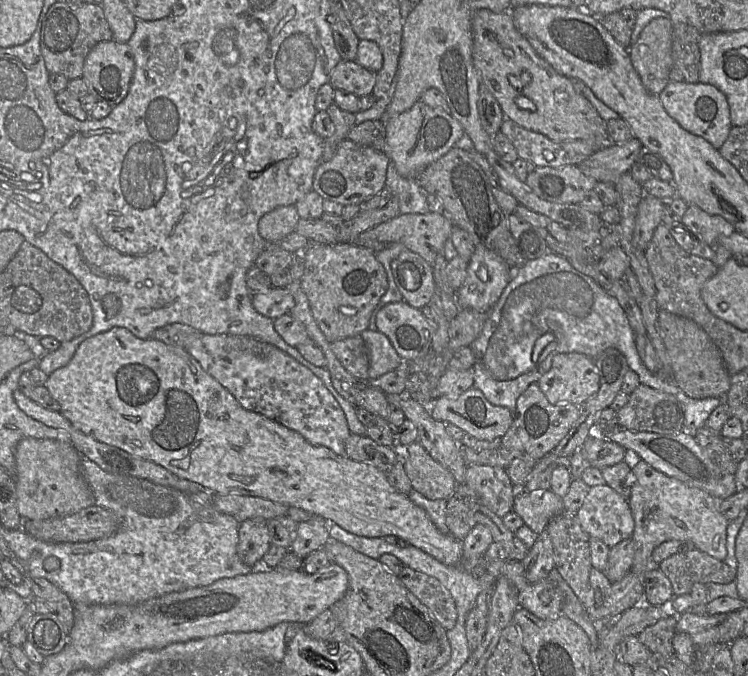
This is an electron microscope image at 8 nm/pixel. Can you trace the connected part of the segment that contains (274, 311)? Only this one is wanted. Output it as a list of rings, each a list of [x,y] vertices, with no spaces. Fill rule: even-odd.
[[[271,287],[252,294],[252,304],[257,312],[272,320],[292,311],[295,300],[286,288]]]

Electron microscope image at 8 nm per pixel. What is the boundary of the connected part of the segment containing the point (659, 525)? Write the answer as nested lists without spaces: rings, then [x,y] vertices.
[[[639,458],[633,459],[634,465],[631,471],[635,478],[628,499],[634,519],[634,531],[631,537],[634,543],[634,558],[631,571],[644,578],[648,569],[652,566],[651,555],[653,550],[668,540],[691,542],[694,548],[717,560],[724,561],[727,556],[726,539],[729,521],[719,512],[719,501],[723,499],[717,499],[699,488],[690,487],[673,477],[669,477]]]

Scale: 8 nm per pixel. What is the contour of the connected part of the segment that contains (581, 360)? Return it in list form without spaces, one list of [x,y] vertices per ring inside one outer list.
[[[561,353],[553,357],[550,370],[537,384],[551,404],[579,406],[597,393],[599,375],[594,361],[586,355]]]

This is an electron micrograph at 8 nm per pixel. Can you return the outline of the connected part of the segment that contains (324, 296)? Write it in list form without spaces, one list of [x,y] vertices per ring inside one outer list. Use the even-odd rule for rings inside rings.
[[[310,243],[301,255],[304,261],[304,274],[300,279],[300,285],[308,298],[313,318],[327,341],[332,343],[360,336],[369,328],[372,312],[388,288],[386,271],[375,258],[375,252],[357,243]]]

